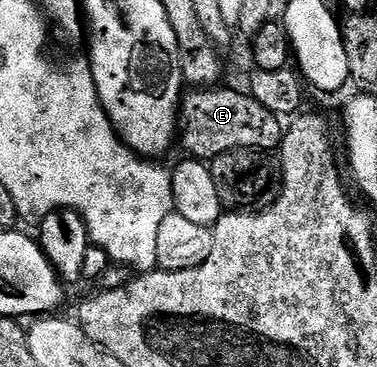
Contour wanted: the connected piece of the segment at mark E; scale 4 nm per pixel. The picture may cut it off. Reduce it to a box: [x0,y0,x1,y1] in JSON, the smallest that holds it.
[178,88,285,160]

